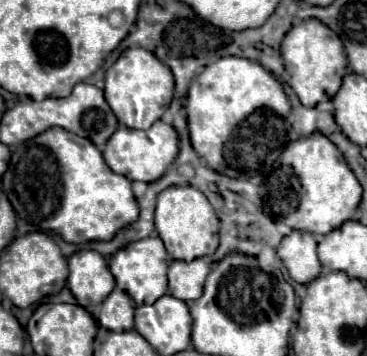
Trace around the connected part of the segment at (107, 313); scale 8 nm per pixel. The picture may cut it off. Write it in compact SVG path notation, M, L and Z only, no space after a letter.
M114 289L100 307L98 323L110 331L128 331L134 325L134 303L132 299L120 291Z

